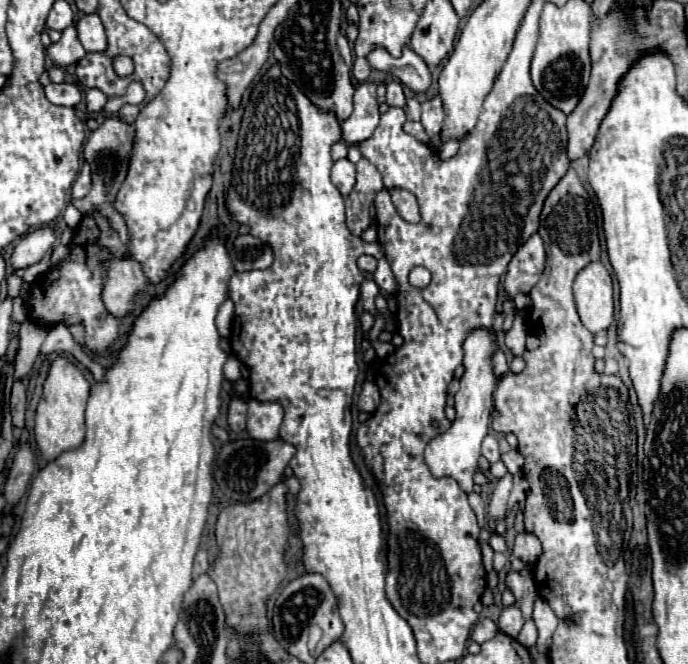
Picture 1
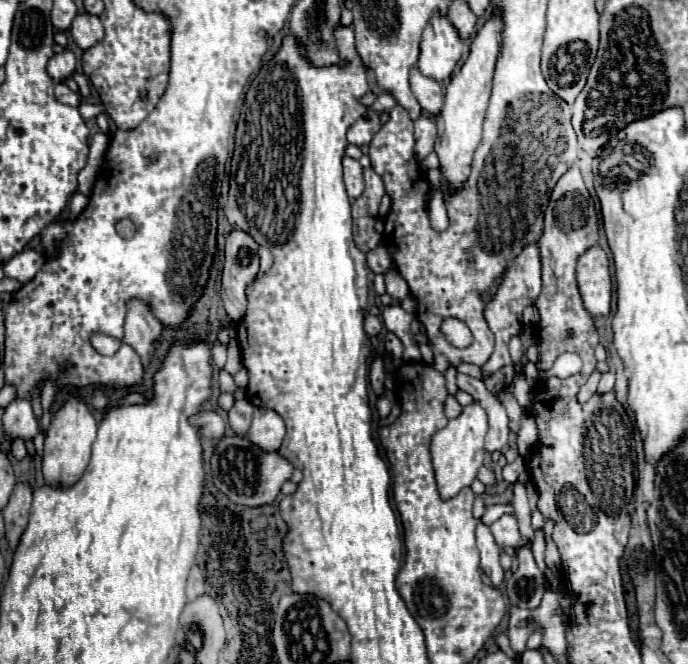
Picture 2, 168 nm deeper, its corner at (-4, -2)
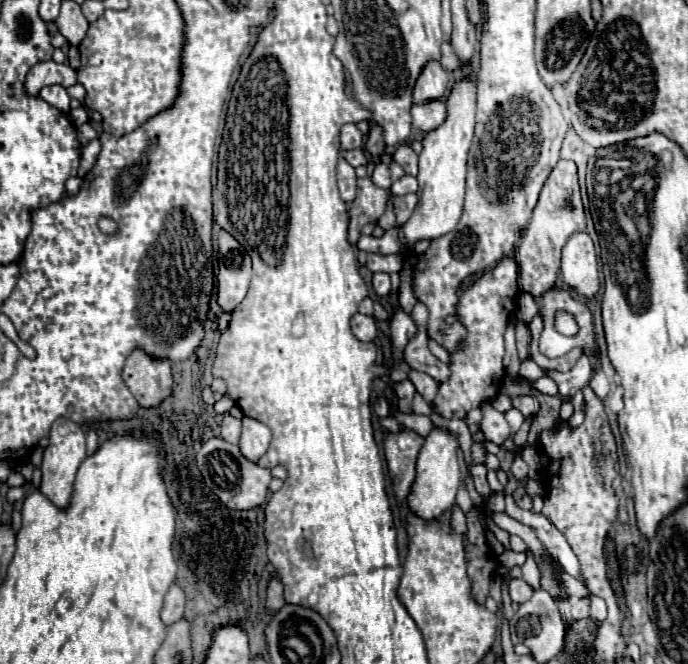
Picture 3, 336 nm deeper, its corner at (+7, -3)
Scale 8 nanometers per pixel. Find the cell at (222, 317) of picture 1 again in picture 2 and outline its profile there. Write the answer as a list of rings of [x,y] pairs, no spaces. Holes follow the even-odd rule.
[[[233,230],[225,244],[225,268],[223,268],[223,306],[231,320],[241,320],[247,310],[245,288],[255,280],[259,272],[259,246],[243,230]]]

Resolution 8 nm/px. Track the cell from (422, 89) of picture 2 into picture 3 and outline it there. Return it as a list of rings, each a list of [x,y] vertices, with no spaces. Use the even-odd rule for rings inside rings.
[[[432,99],[432,103],[412,103],[412,125],[420,131],[430,131],[438,127],[446,117],[446,107],[442,99]]]

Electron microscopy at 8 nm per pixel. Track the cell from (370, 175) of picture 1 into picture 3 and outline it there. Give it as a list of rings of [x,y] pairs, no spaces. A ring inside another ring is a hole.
[[[370,177],[358,179],[358,195],[350,205],[350,225],[348,225],[348,241],[350,245],[358,243],[360,237],[360,229],[370,223],[376,221],[384,209],[386,209],[386,199],[388,199],[388,191],[380,189],[372,183]]]

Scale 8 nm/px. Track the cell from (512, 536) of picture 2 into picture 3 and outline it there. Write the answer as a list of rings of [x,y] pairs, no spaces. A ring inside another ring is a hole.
[[[526,551],[526,563],[522,565],[522,579],[524,579],[526,583],[530,583],[534,589],[538,589],[538,587],[540,587],[540,573],[538,573],[538,565],[536,565],[536,561],[534,561],[534,557],[532,557],[532,553],[530,553],[530,551]]]

